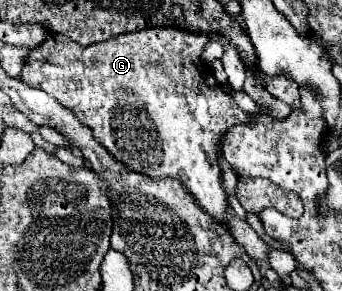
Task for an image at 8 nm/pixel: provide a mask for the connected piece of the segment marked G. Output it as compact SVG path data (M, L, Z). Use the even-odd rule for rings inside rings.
M152 27L152 29L142 29L142 31L132 31L132 33L124 33L124 35L118 35L114 39L108 39L108 41L102 41L102 43L94 43L94 45L88 45L88 47L82 47L74 41L70 41L70 37L62 37L62 35L50 35L44 43L40 43L36 49L32 49L28 53L28 61L22 69L22 75L20 79L30 85L30 87L38 87L42 91L46 91L50 97L54 97L56 101L60 101L66 109L70 109L84 125L88 125L94 133L94 139L108 149L108 153L120 161L124 167L128 167L130 171L136 171L136 173L144 173L148 177L154 177L154 179L162 179L162 177L172 177L172 179L178 179L196 199L196 203L210 215L210 219L218 225L228 225L228 211L230 211L230 203L228 203L228 195L224 191L224 185L222 185L222 165L218 161L218 145L224 141L226 133L230 127L234 125L250 125L250 113L242 111L234 99L220 87L220 83L214 79L214 75L206 75L204 67L202 67L202 61L200 61L200 55L202 55L202 49L204 45L208 43L210 39L206 35L192 35L192 33L186 33L184 29L174 29L174 27Z

